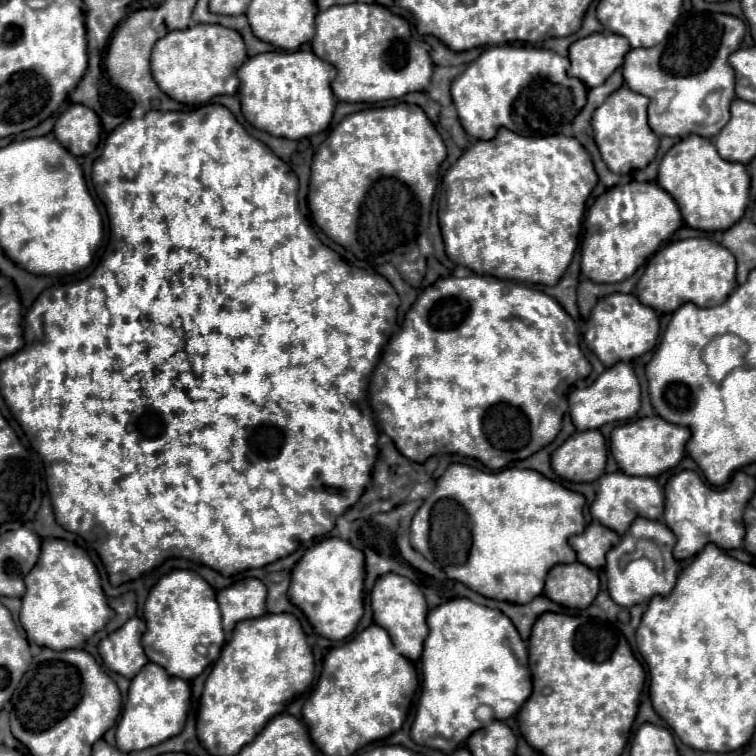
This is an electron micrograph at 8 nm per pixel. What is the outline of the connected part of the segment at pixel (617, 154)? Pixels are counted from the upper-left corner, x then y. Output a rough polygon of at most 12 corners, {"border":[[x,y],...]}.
{"border":[[621,86],[593,114],[601,158],[615,174],[657,154],[647,96]]}

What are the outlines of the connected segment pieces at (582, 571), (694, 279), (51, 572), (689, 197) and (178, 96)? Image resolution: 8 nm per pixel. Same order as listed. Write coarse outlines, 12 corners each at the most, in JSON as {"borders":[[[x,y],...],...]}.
{"borders":[[[581,562],[557,564],[545,596],[567,608],[587,608],[599,578]],[[713,240],[669,242],[635,294],[657,314],[719,306],[733,254]],[[43,540],[19,612],[29,642],[81,648],[113,610],[89,554]],[[691,134],[659,164],[657,184],[687,226],[731,228],[749,172]],[[195,24],[159,38],[151,74],[181,104],[239,90],[243,38]]]}

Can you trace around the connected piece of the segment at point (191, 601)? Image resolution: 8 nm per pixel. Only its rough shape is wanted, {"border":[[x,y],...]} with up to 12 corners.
{"border":[[173,570],[143,609],[149,662],[187,682],[219,658],[217,594]]}

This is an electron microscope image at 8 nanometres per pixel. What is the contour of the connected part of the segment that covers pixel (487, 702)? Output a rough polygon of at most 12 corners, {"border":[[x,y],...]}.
{"border":[[429,610],[413,742],[451,754],[529,698],[501,610]]}

